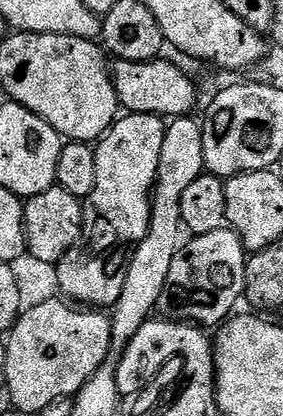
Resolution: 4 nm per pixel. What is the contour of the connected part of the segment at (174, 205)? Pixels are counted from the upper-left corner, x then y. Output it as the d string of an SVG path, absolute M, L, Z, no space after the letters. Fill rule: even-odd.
M192 116L172 118L165 126L163 151L159 155L157 183L151 194L149 230L145 238L133 250L125 270L123 291L115 298L111 309L114 346L124 347L139 331L144 321L154 316L163 283L167 283L167 271L171 271L173 257L183 241L183 226L179 203L183 191L206 172L203 159L203 135L201 121Z

